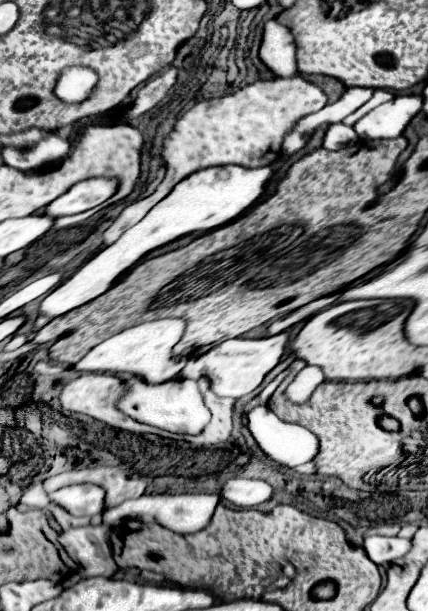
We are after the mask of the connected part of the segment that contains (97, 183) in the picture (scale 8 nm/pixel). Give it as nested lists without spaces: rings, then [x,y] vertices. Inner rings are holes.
[[[98,176],[98,178],[88,178],[78,184],[74,184],[66,196],[56,198],[50,206],[46,206],[46,214],[60,218],[60,216],[70,216],[78,212],[86,212],[104,200],[112,198],[118,192],[120,180],[114,176]]]

